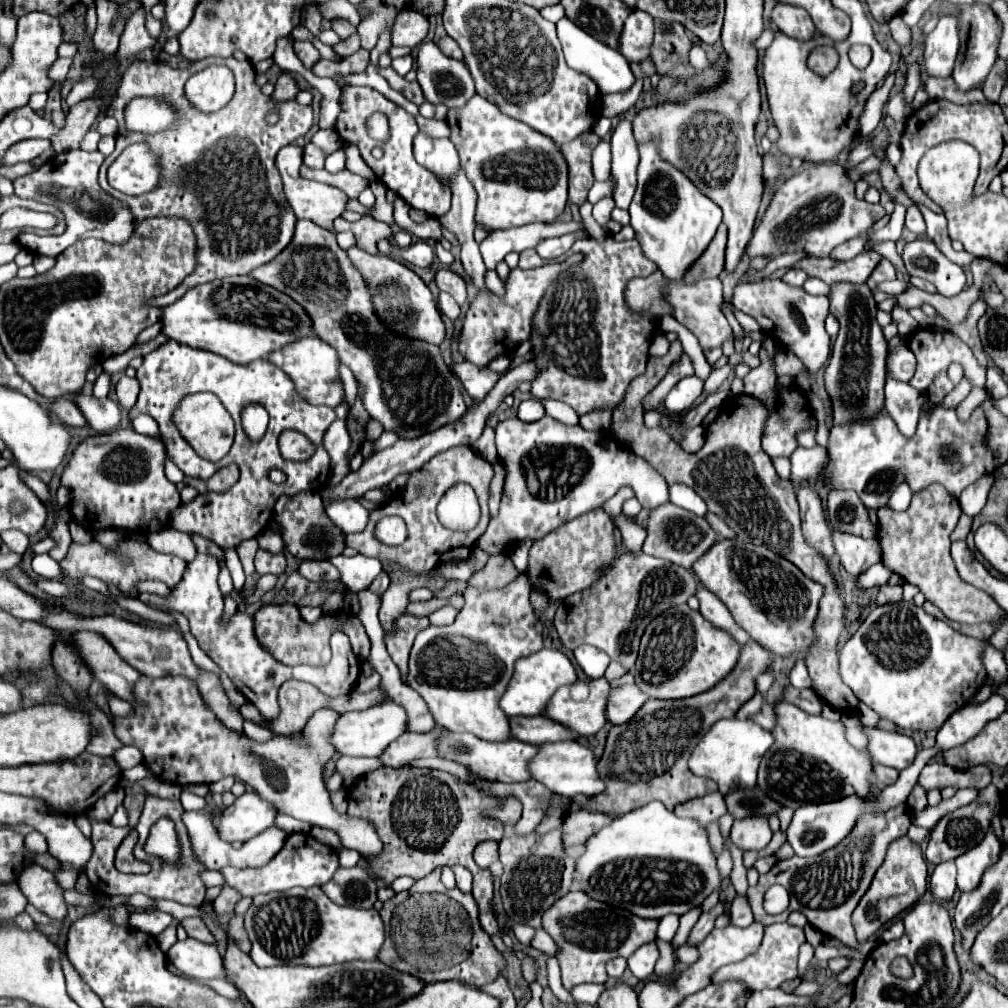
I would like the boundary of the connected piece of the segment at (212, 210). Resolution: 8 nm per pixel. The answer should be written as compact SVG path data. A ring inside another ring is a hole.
M203 58L193 62L189 68L171 68L161 60L133 60L125 66L119 76L115 92L111 92L105 100L103 108L105 116L113 116L119 124L117 128L117 148L105 158L99 170L99 184L105 192L121 200L133 214L137 222L155 216L177 216L187 220L193 226L197 238L195 252L195 272L189 274L177 288L171 292L151 298L147 306L169 306L179 300L189 288L197 284L205 284L223 276L249 274L259 264L267 264L267 260L275 258L289 242L295 230L295 214L291 212L285 196L281 176L275 168L275 156L279 148L293 144L297 138L305 136L313 124L311 106L301 106L295 100L273 104L269 96L263 96L259 86L255 84L253 66L249 60L225 58ZM209 64L225 64L235 76L235 94L229 104L213 114L199 112L189 98L185 96L185 82L197 70ZM131 96L171 96L175 108L179 108L181 118L171 128L171 132L159 132L155 136L143 136L141 132L127 132L123 128L123 104L131 100ZM277 108L279 122L269 126L265 122L267 114ZM135 142L145 142L151 152L157 156L159 166L159 184L141 196L127 196L107 184L107 168L115 162L115 158Z

